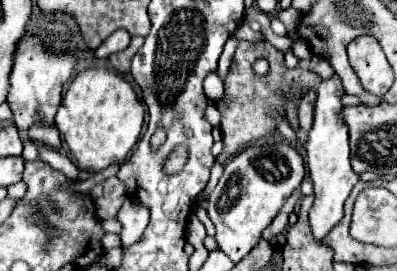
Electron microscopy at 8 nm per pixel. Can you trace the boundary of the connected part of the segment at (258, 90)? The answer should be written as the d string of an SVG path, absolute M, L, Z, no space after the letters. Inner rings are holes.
M240 41L238 49L234 53L234 61L230 65L230 71L224 79L224 89L226 89L224 97L220 101L214 101L216 109L222 115L220 127L222 127L222 143L224 143L224 149L218 157L218 161L220 163L230 161L236 153L253 144L256 139L260 139L276 129L276 121L270 117L270 111L278 109L280 115L284 115L282 93L286 93L290 88L296 89L298 87L304 93L308 87L314 87L318 83L320 83L320 77L316 73L310 73L308 69L299 67L286 69L284 53L274 49L268 41L260 41L258 45L250 45L246 41ZM258 57L264 57L272 63L272 77L258 77L254 73L252 65Z

